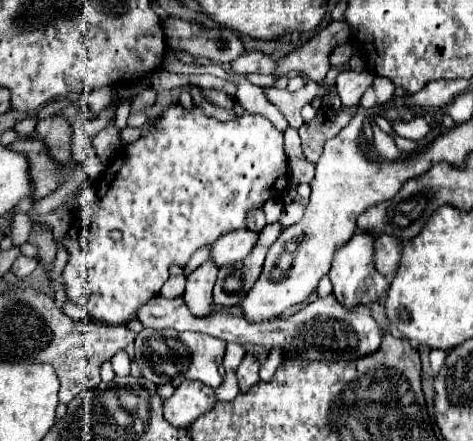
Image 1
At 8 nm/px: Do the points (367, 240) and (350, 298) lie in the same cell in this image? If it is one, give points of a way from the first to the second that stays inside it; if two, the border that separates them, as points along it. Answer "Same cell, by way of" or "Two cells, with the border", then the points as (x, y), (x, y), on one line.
Same cell, by way of (350, 297)

